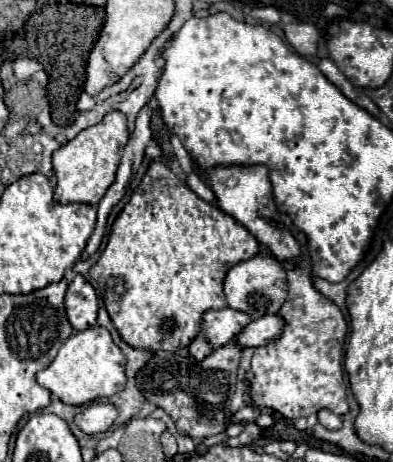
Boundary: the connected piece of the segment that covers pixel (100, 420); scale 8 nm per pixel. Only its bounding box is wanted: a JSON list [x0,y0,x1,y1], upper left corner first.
[76,403,118,433]

